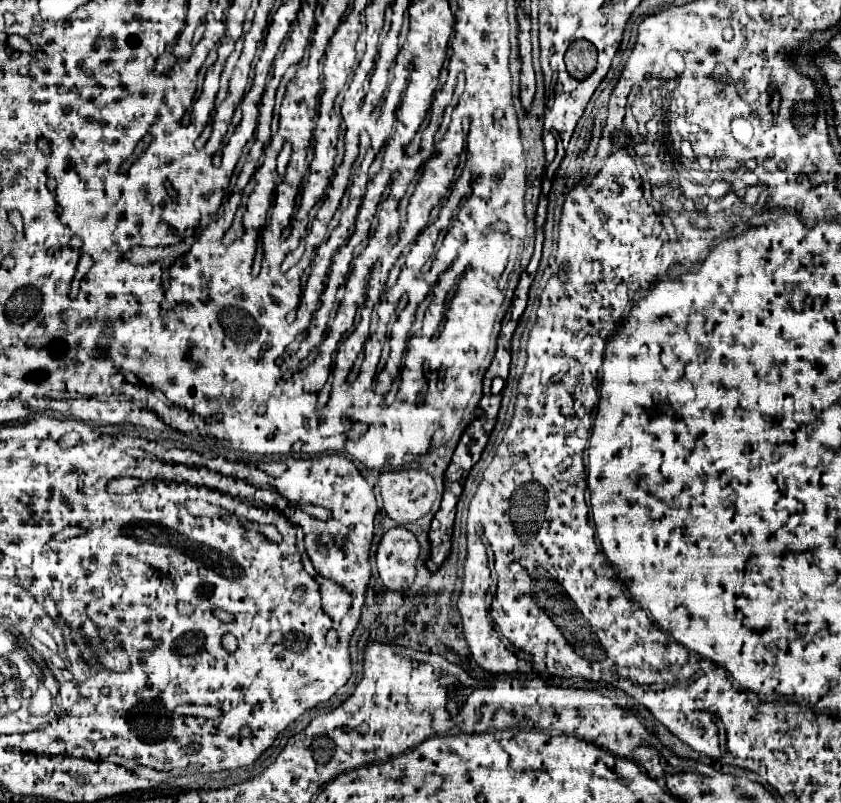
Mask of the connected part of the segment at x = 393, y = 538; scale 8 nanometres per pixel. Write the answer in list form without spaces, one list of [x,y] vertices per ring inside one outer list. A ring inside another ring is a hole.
[[[396,527],[384,533],[378,551],[378,571],[388,591],[408,591],[416,579],[416,559],[420,555],[418,539],[406,529]]]

